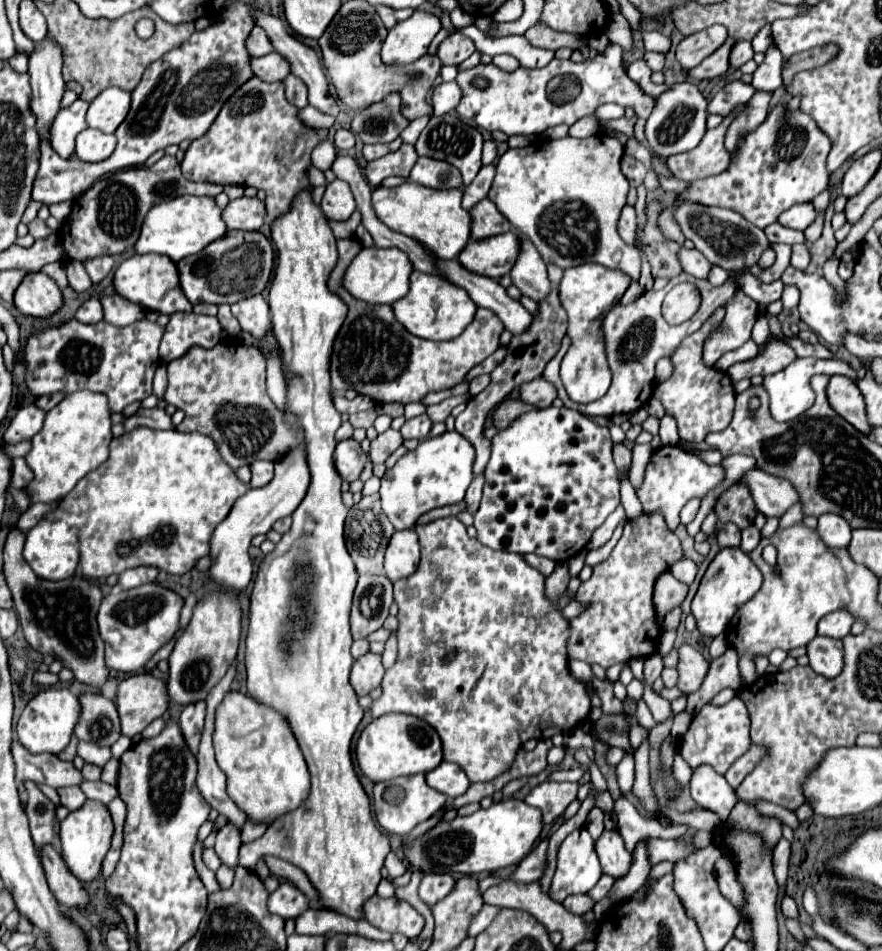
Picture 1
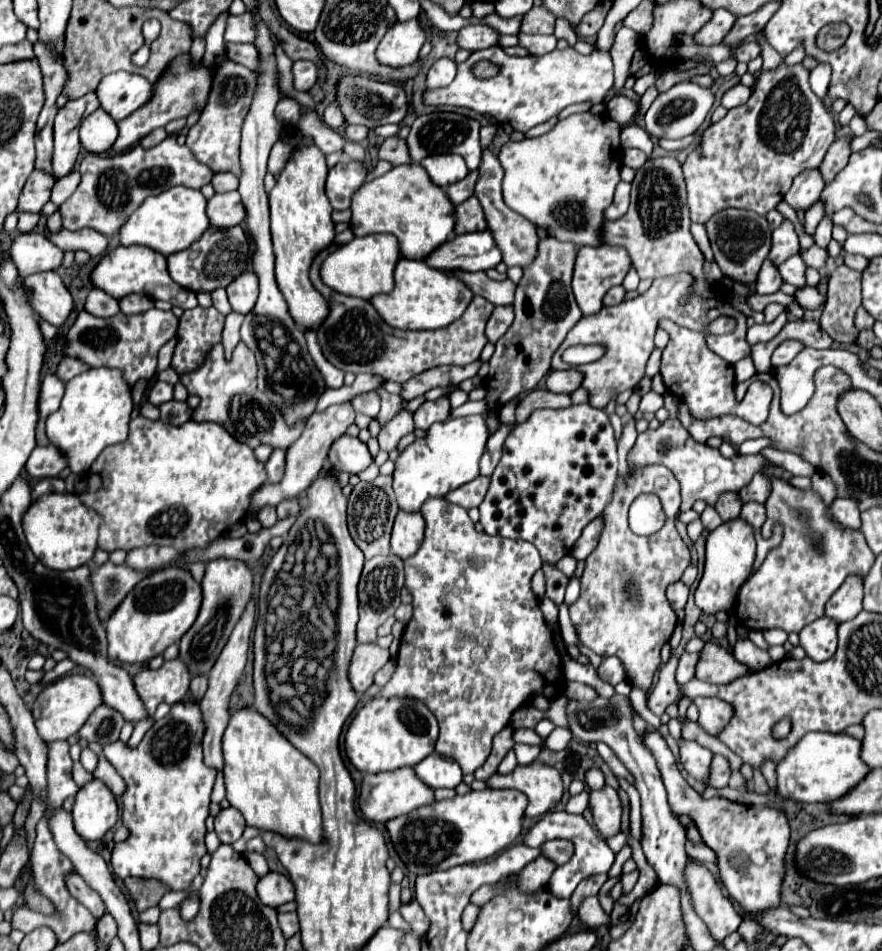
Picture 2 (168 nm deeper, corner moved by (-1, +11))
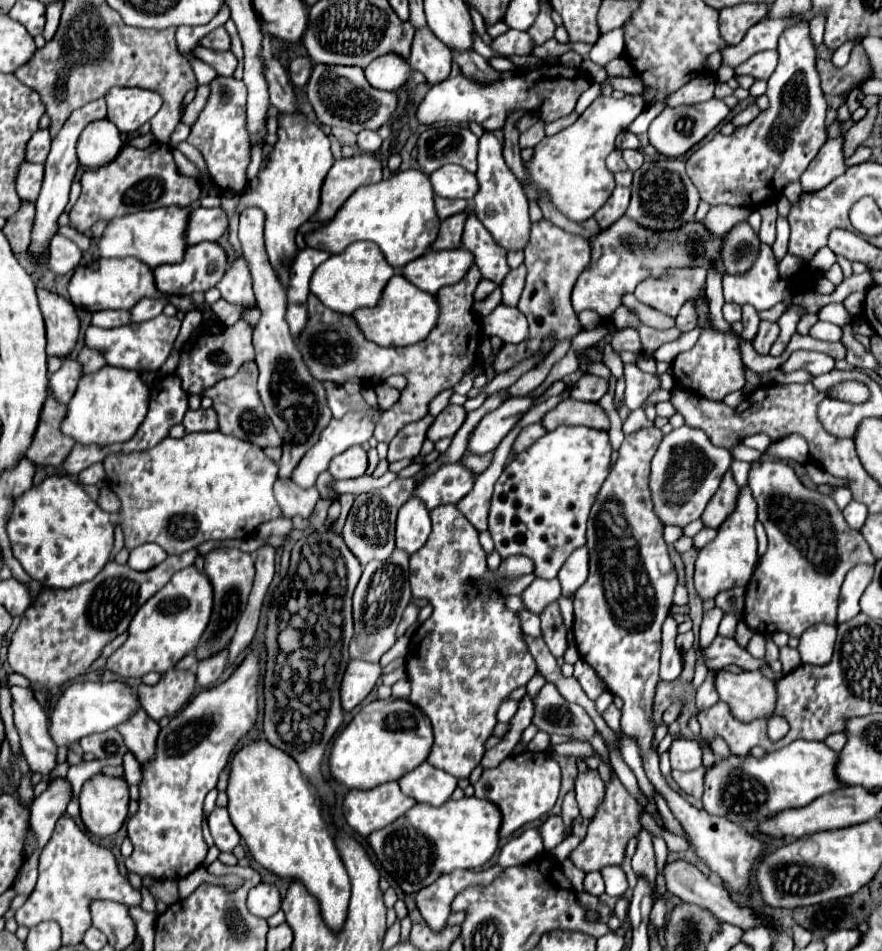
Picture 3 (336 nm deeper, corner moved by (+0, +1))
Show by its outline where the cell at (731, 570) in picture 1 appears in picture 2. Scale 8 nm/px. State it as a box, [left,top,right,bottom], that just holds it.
[694,517,756,615]

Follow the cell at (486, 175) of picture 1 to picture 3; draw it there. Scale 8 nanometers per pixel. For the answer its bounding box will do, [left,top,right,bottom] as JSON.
[435,195,467,219]

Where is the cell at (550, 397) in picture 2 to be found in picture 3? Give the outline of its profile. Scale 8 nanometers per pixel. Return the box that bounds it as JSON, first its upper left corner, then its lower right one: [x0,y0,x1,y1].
[541,399,611,431]

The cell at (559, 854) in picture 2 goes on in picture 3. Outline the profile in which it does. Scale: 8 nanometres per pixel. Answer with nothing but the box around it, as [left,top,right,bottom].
[571,771,643,871]

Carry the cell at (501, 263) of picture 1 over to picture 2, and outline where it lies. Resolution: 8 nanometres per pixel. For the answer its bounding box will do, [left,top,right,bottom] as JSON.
[426,229,502,271]

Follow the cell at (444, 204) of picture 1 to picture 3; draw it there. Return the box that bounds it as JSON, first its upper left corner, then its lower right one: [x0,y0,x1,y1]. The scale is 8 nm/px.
[305,169,439,267]

